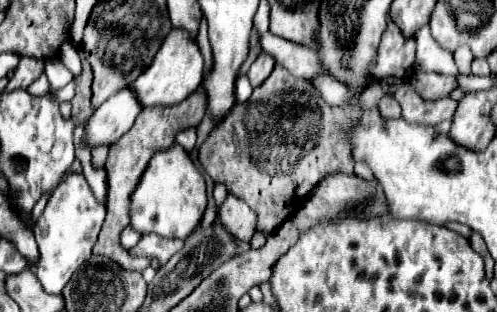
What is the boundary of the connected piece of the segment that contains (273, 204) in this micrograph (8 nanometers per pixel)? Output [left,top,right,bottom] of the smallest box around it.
[198,64,360,236]

